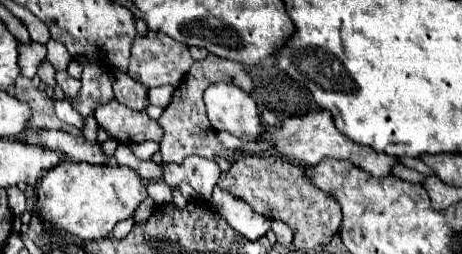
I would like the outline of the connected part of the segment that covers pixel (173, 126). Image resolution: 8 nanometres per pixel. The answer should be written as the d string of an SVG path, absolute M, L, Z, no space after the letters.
M207 55L203 61L195 61L191 65L189 73L183 77L181 85L175 89L171 103L167 105L167 109L159 117L159 125L163 127L163 137L159 141L159 147L161 147L159 151L163 155L163 163L181 163L189 155L199 155L205 159L223 157L227 161L235 159L237 151L225 149L221 145L221 141L217 139L217 131L213 131L213 127L207 119L207 113L205 113L203 91L213 83L231 83L231 85L237 85L239 89L243 89L247 93L253 91L253 81L241 63L221 59L217 55Z

